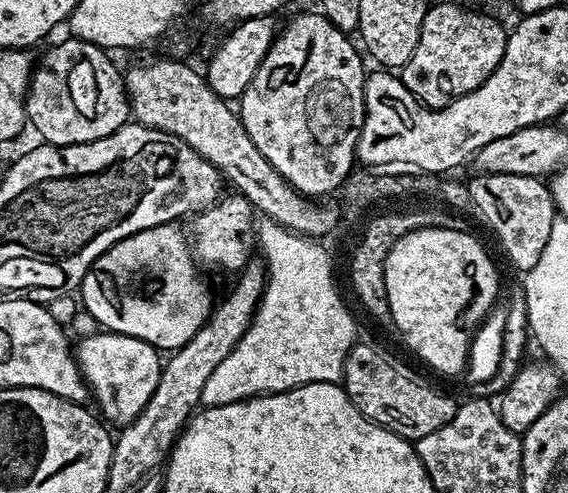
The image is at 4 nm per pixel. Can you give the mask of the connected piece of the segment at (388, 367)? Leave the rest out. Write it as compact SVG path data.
M377 344L353 345L345 359L343 387L353 405L371 422L410 442L427 438L427 434L439 430L439 426L447 426L459 407L458 401L436 392L415 369L408 368L395 353Z

